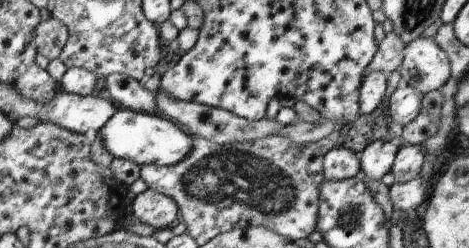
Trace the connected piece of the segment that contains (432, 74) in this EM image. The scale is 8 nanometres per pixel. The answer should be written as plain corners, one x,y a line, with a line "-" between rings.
426,35
405,46
398,71
402,84
412,86
422,95
442,89
450,79
451,65
443,49

